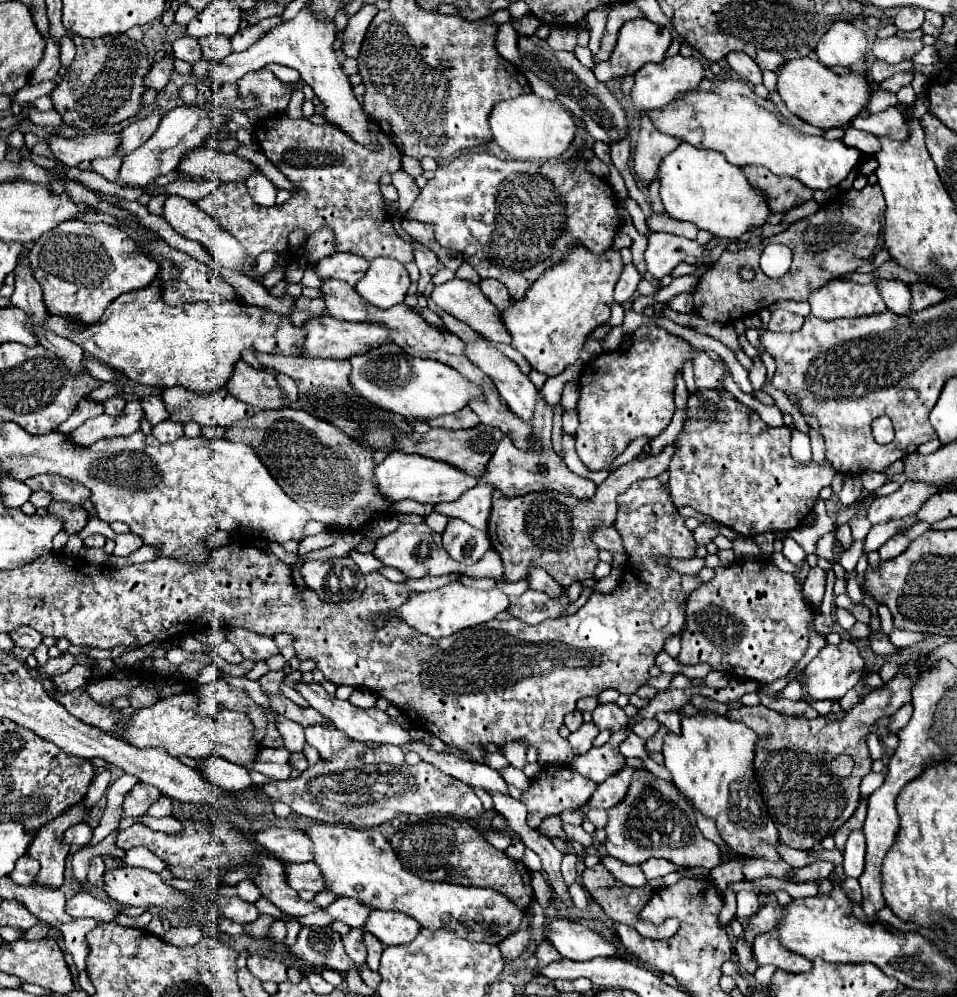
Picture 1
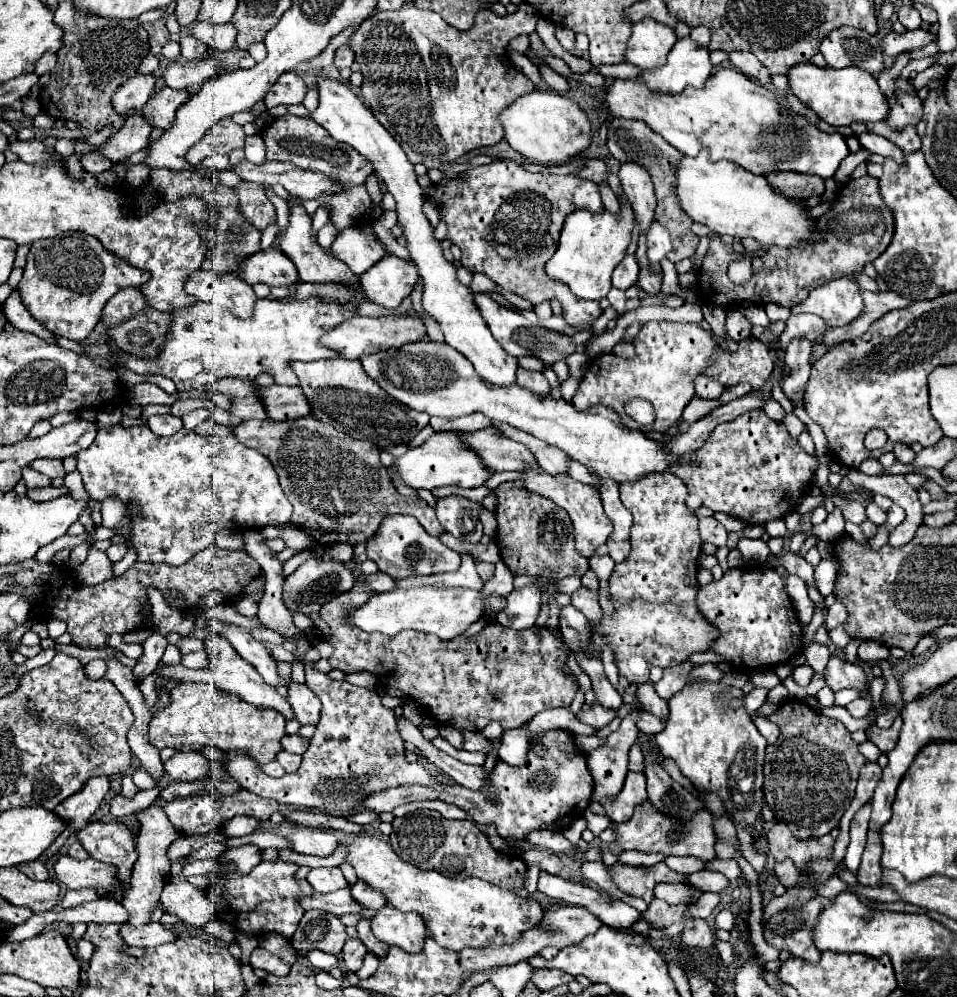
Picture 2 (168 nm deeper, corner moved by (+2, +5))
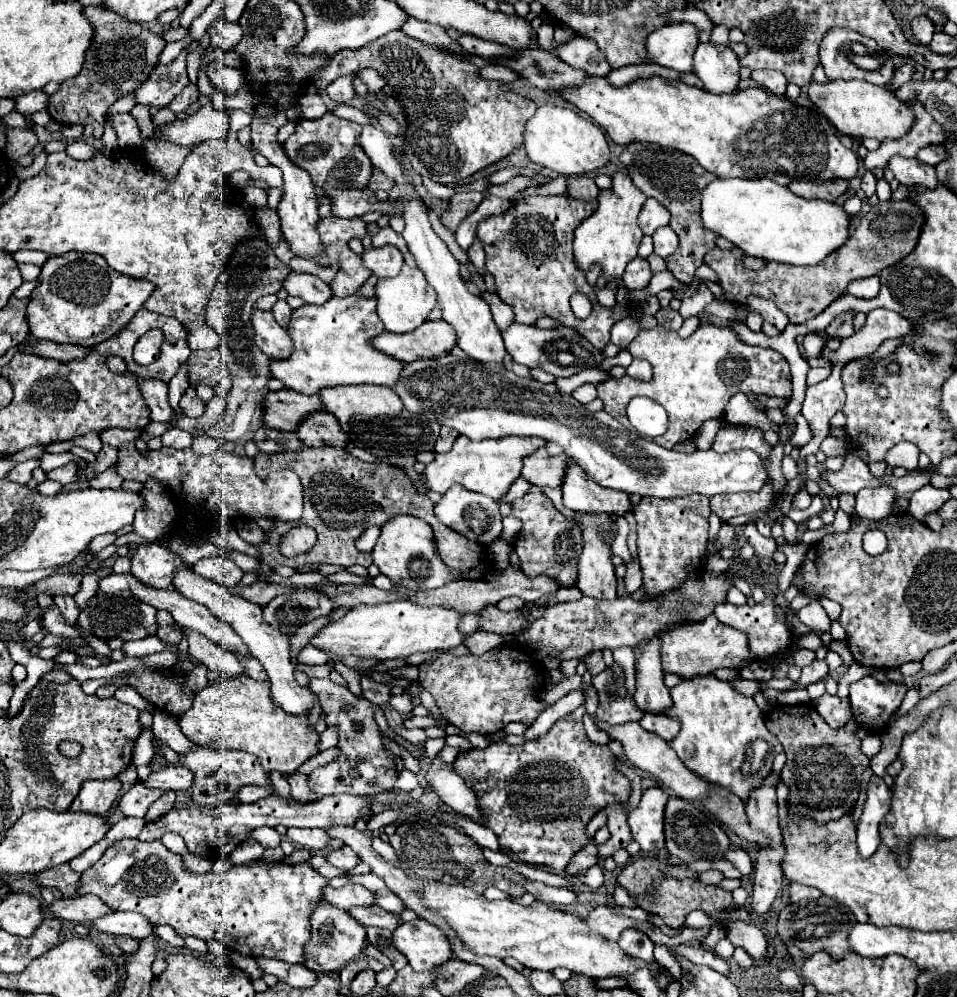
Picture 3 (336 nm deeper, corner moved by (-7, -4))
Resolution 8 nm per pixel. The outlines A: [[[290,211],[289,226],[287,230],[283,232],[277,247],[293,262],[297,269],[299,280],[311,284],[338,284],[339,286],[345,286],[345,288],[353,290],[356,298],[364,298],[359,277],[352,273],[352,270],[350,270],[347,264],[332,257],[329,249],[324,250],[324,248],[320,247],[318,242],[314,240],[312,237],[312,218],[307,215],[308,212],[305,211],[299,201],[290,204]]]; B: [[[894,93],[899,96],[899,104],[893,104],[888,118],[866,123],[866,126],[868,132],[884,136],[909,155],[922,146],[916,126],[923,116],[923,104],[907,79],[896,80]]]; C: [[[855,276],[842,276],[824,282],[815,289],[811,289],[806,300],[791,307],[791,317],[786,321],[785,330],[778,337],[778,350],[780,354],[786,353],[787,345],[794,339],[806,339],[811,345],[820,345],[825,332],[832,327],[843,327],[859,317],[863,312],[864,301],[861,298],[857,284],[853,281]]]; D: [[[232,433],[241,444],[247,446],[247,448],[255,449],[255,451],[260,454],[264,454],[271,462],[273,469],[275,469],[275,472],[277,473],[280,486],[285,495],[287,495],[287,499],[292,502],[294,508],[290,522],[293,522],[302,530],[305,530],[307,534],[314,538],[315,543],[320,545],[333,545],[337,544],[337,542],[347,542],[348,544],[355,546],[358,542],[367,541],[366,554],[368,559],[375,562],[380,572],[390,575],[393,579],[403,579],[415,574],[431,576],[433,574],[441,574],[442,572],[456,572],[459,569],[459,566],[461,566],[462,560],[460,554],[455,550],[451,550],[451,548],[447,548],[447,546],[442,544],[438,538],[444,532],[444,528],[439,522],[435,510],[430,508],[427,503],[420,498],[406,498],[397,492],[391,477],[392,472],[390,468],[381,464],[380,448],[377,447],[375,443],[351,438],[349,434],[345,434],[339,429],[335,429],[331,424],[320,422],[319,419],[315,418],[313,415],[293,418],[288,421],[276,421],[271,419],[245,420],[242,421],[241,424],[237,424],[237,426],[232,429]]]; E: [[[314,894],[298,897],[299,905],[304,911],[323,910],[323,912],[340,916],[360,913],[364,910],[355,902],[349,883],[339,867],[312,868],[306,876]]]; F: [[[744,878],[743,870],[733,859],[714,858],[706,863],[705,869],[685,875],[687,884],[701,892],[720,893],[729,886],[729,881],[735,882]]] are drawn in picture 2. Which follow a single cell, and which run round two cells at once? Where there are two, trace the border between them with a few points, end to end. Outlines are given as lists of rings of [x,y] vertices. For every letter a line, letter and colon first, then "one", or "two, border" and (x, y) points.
A: one
B: two, border (888, 118), (888, 122), (895, 128), (903, 127), (907, 124), (915, 126)
C: two, border (792, 314), (799, 312), (814, 313), (819, 315), (830, 327)
D: two, border (437, 537), (431, 535), (412, 515), (395, 513), (388, 515), (367, 541)
E: two, border (348, 887), (335, 889), (327, 893), (314, 893)
F: two, border (705, 869), (720, 871), (730, 880)

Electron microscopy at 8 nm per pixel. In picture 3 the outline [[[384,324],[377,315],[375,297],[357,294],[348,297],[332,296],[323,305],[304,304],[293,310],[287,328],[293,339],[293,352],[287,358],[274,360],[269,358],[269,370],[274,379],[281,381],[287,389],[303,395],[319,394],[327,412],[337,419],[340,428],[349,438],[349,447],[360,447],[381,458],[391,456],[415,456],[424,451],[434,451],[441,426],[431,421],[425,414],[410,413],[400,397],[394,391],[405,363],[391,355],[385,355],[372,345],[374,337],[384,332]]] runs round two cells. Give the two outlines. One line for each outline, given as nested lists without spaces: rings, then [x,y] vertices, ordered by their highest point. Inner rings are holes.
[[[357,294],[348,297],[332,296],[323,305],[304,304],[293,310],[287,328],[293,339],[293,352],[287,358],[269,358],[269,370],[274,379],[287,389],[303,395],[317,395],[331,387],[376,385],[394,388],[405,363],[385,355],[372,345],[374,337],[384,332],[377,315],[375,297]]]
[[[357,385],[331,387],[319,391],[321,402],[326,406],[327,412],[332,413],[337,419],[340,428],[349,438],[349,447],[360,447],[364,451],[370,451],[372,455],[381,458],[391,456],[415,456],[424,451],[434,451],[441,426],[436,421],[431,421],[425,414],[410,413],[393,388],[376,385]]]

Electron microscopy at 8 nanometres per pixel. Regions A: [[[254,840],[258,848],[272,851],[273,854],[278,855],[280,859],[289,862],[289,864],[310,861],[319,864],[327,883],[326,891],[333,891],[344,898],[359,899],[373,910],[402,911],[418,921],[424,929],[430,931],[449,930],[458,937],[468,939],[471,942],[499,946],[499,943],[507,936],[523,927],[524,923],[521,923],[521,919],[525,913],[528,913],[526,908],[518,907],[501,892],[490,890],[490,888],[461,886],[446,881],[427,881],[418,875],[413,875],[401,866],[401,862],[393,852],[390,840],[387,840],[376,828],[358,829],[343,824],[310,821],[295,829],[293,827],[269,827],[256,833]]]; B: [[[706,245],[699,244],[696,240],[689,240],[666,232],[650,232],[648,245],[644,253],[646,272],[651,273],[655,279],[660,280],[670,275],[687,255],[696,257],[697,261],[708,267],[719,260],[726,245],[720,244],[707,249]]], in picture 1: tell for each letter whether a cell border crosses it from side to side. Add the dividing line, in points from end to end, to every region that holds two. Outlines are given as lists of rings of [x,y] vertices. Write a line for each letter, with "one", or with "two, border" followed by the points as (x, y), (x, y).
A: two, border (301, 827), (312, 840), (314, 860)
B: one

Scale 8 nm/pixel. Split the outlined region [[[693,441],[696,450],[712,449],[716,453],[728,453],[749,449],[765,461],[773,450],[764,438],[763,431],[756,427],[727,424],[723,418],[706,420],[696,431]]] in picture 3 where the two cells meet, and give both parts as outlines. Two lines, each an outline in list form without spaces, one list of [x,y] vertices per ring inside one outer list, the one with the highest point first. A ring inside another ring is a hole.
[[[723,418],[718,420],[706,420],[700,427],[700,430],[696,431],[693,441],[696,446],[696,450],[707,451],[711,449],[716,438],[716,433],[721,427],[721,424],[727,424]]]
[[[721,424],[711,449],[721,454],[740,449],[749,449],[760,455],[763,461],[768,460],[771,455],[770,452],[773,450],[766,443],[761,429],[731,424]]]

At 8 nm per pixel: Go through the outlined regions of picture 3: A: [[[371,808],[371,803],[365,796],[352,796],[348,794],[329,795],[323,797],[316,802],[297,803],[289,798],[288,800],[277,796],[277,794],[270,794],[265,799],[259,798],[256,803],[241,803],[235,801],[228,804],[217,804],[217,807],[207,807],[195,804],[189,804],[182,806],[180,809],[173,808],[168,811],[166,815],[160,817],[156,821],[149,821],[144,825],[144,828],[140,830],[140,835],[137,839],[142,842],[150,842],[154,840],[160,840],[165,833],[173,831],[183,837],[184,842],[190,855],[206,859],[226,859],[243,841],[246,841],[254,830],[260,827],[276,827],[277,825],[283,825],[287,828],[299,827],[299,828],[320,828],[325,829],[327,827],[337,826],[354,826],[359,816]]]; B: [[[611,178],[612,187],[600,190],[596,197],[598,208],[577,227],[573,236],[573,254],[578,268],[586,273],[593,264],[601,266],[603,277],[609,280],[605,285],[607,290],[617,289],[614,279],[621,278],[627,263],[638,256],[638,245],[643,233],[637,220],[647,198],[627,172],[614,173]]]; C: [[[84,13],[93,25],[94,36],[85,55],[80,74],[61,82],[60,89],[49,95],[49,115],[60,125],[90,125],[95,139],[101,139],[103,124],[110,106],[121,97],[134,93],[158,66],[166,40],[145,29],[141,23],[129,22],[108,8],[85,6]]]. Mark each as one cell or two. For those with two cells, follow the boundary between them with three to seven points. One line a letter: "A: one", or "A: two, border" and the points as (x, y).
A: one
B: one
C: one

